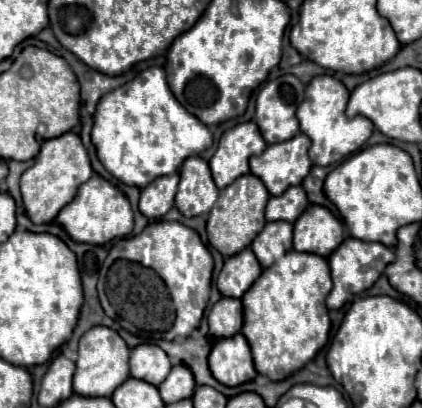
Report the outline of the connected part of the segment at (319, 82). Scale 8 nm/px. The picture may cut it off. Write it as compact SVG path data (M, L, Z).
M320 75L314 77L310 81L310 85L306 87L306 97L302 101L302 105L298 107L298 121L300 121L300 131L306 133L312 141L310 147L310 161L314 165L332 165L338 163L342 159L346 159L348 155L352 155L354 151L358 151L368 137L372 135L372 121L366 117L346 117L346 103L348 103L348 89L330 75Z

